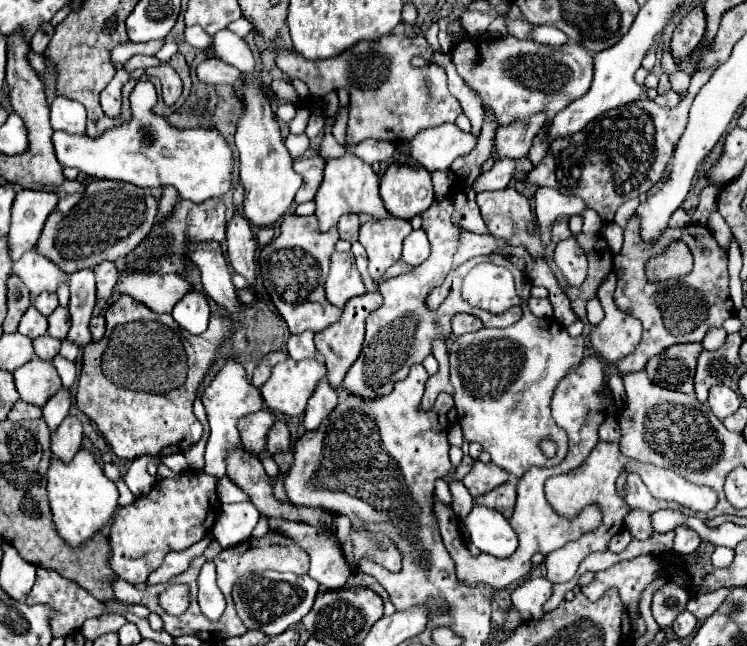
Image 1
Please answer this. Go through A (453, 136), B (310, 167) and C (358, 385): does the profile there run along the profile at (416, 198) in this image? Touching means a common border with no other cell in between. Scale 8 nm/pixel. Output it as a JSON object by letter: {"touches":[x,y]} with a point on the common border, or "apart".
{"A":{"touches":[422,165]},"B":"apart","C":{"touches":[428,208]}}

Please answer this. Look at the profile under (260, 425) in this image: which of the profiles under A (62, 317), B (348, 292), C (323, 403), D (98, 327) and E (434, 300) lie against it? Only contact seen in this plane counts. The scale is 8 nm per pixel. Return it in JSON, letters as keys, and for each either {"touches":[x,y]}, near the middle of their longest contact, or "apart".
{"A":"apart","B":"apart","C":"apart","D":"apart","E":"apart"}

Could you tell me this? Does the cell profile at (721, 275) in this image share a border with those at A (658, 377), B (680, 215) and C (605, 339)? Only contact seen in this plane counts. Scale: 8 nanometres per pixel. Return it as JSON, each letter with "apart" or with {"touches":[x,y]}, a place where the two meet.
{"A":{"touches":[669,347]},"B":{"touches":[680,226]},"C":{"touches":[630,315]}}

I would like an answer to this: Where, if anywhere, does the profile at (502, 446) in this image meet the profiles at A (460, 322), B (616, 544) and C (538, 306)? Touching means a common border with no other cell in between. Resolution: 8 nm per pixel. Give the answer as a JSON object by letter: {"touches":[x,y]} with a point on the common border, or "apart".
{"A":{"touches":[467,333]},"B":"apart","C":{"touches":[537,315]}}

